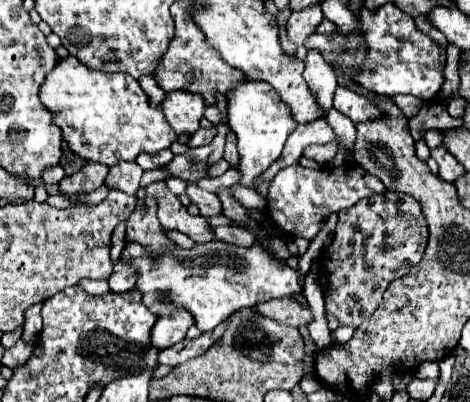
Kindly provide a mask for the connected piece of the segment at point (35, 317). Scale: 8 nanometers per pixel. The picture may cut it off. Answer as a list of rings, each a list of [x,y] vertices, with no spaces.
[[[31,306],[25,314],[25,326],[23,326],[23,340],[35,342],[41,332],[41,306]]]

